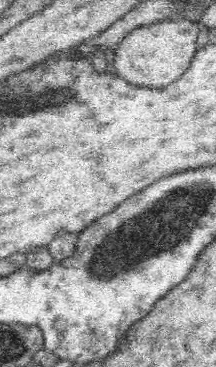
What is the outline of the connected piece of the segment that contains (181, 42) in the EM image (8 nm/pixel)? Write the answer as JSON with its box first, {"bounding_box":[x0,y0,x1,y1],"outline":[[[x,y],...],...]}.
{"bounding_box":[113,17,198,87],"outline":[[[156,17],[151,24],[140,25],[128,31],[113,49],[114,67],[118,76],[133,84],[160,87],[178,79],[190,67],[197,50],[198,22],[177,18]]]}

